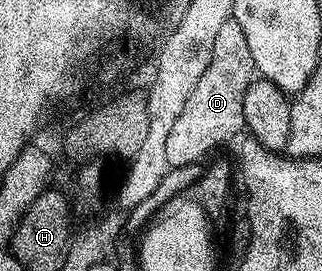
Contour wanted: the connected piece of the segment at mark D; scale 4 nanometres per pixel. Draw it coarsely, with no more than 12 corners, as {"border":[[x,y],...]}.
{"border":[[231,19],[167,134],[169,166],[245,129],[250,46]]}

